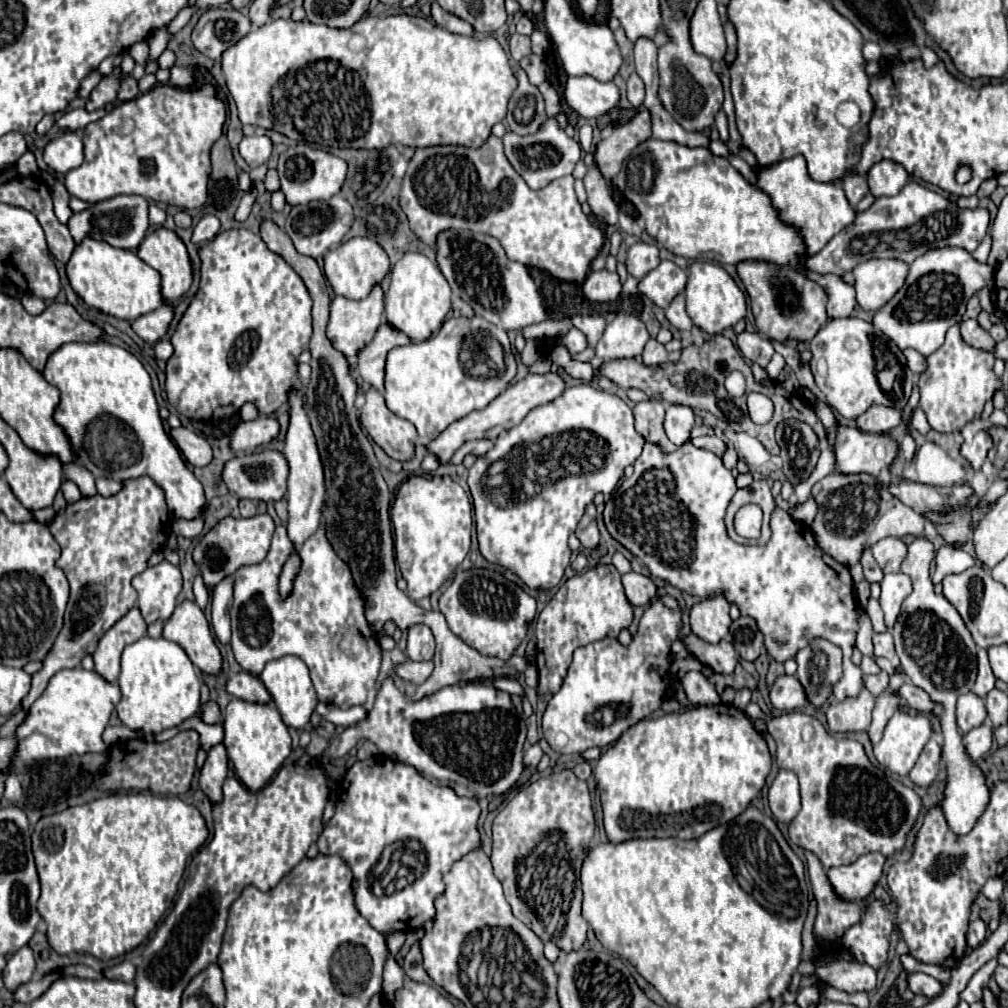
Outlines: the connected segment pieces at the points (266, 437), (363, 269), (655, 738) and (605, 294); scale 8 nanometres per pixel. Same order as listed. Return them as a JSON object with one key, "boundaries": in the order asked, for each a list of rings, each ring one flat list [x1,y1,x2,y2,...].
{"boundaries":[[[259,416,255,420,239,420,229,432,229,446,233,452,253,450,271,442,279,434,279,422,273,416]],[[351,238,343,244,339,244,337,248,329,250,325,256,325,276,327,282,331,284,331,288,335,290,335,294,341,294,345,298,353,298,353,300,361,300,365,298,371,288,381,282,385,278,385,274,389,272,389,258,385,254,385,250,369,238]],[[717,704,717,706,695,706,687,708,683,714,673,712,673,714,663,714,659,718,645,718,641,724,635,724,625,732,615,744,611,744,597,760,597,766,593,768,593,776,597,780,601,804,603,804,603,822,605,822,605,834,609,842,621,844,631,838,683,838,683,840,693,840,703,836,705,832,713,830,719,824,727,824,729,820,737,818,749,804,751,800,759,794,759,790,765,784,765,778,771,770,771,754,761,738,761,734,753,728,751,720,745,716,743,710,737,710,733,704]],[[599,270,589,272,583,282,583,294,591,302,613,302,621,292,621,280,617,272]]]}

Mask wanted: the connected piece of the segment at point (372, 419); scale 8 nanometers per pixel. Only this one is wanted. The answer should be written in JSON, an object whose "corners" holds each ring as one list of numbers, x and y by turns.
{"corners":[[371,388,365,394,365,404,361,408,361,426,379,444,387,456,395,460,409,460,413,456,413,446,417,440,415,426,393,414,379,390]]}

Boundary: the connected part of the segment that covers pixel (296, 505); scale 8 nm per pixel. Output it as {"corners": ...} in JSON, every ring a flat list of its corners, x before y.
{"corners":[[293,388,287,392,287,404,289,404,289,430,285,436,285,448,283,454,289,462,289,482,287,482,287,502,289,502,289,522,287,522,287,532,291,542,295,544,295,554,291,554,291,558,287,560,283,572,281,572,281,580,279,580,279,588,281,594,287,596,291,592,291,582,293,576,299,568,299,556,297,550,301,548,301,544,317,530,317,526,322,523,323,504,326,504,329,493,325,492,325,472,323,472,323,464,321,464,321,456,317,452,317,442,309,424,309,416,305,412,305,402,303,402,303,394,299,388]]}

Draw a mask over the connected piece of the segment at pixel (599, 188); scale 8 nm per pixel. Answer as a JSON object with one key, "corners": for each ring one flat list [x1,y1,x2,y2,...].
{"corners":[[593,164,585,178,585,190,587,190,587,202,591,206,591,212,599,218,603,218,607,224,617,222,619,206,612,198,612,191,601,172,597,172,597,164]]}

